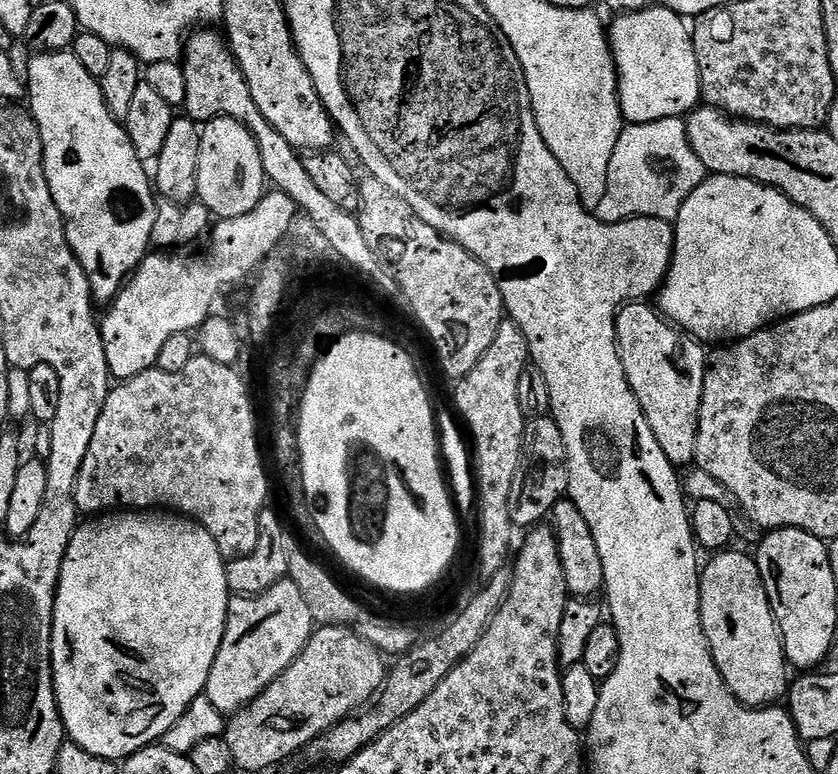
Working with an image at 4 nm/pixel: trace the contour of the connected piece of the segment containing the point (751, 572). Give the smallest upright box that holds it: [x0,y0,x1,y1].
[700,550,790,708]

